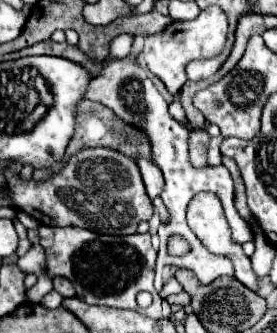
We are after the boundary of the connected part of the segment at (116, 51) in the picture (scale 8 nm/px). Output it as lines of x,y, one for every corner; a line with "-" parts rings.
126,33
114,38
110,45
109,56
117,59
125,58
130,53
133,40
134,36

